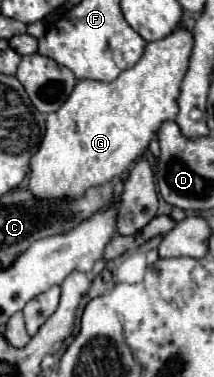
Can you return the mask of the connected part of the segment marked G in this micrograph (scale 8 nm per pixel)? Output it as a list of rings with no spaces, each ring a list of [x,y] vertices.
[[[179,26],[169,36],[147,42],[139,62],[133,68],[123,70],[113,82],[79,80],[67,102],[57,112],[47,114],[47,132],[37,154],[31,158],[29,190],[37,198],[75,198],[75,194],[83,194],[87,186],[99,186],[103,182],[111,182],[111,178],[119,178],[129,164],[149,148],[155,130],[163,122],[177,118],[177,96],[189,66],[191,48],[193,34],[185,26]]]

